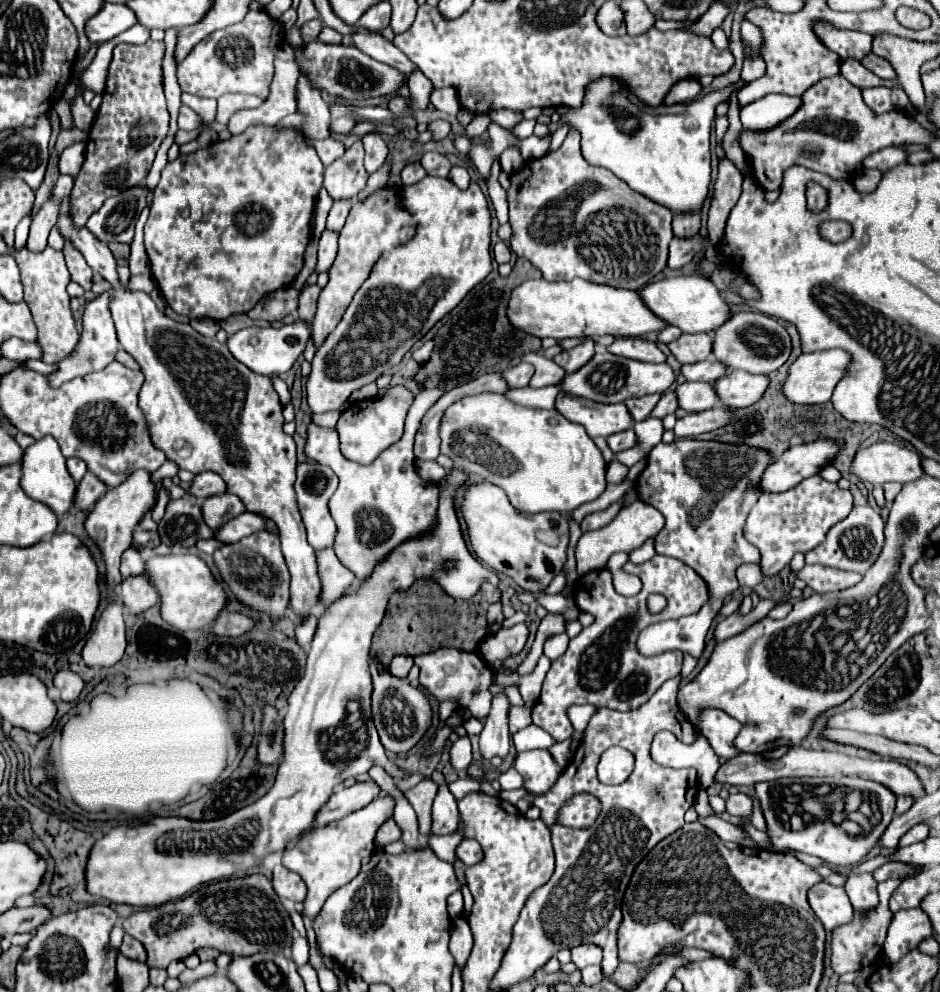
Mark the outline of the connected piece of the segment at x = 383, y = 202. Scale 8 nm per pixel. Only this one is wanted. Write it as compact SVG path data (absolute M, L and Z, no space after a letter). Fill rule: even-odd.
M385 186L369 194L365 200L353 202L353 208L347 216L347 222L339 234L339 250L337 260L333 268L329 270L329 282L321 290L321 296L317 300L317 314L313 320L313 340L315 346L319 346L327 334L335 328L335 324L341 320L343 312L351 304L353 294L359 290L359 286L369 278L369 272L373 268L373 262L383 254L385 248L405 244L415 236L417 222L413 216L403 208L401 202L401 188L397 186Z

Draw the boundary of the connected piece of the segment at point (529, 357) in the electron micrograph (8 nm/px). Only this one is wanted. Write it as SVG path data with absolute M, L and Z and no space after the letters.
M527 352L525 356L521 356L521 360L531 362L535 366L535 374L533 374L533 378L529 382L535 388L541 388L541 386L557 386L559 380L565 378L565 372L557 364L553 364L553 360L545 358L539 352Z

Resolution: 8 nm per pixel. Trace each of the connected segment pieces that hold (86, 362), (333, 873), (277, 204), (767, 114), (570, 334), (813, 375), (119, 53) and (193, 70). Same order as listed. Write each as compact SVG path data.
M101 294L95 300L91 300L85 308L83 314L83 332L81 332L81 344L77 346L77 350L73 352L73 356L65 358L59 362L59 372L49 376L51 386L61 386L67 380L73 380L75 376L85 376L89 372L97 372L103 370L109 362L113 362L115 352L117 352L117 334L115 334L115 326L111 320L111 312L109 312L109 294Z
M389 796L377 798L363 806L361 810L345 816L343 820L331 822L327 826L315 828L301 836L293 848L285 848L281 864L289 868L291 872L297 872L303 882L307 884L307 898L305 898L305 908L301 916L315 918L317 912L321 912L325 900L343 884L351 882L361 868L361 858L369 856L375 850L375 832L377 828L393 814L393 800Z
M253 124L245 132L231 136L227 140L219 140L207 148L201 148L191 154L181 154L177 160L169 162L163 172L161 180L155 188L155 196L151 202L151 212L145 222L145 248L149 252L149 264L151 272L157 280L157 286L161 294L165 296L167 304L173 308L173 312L187 316L187 318L211 318L211 320L225 320L233 314L245 314L249 312L263 294L275 292L283 286L289 286L293 278L303 268L303 252L311 240L311 220L315 212L317 192L323 186L323 162L319 160L315 148L309 144L309 138L297 130L297 128L277 128L277 126L265 126L265 124Z
M769 94L753 104L741 106L741 124L747 130L767 130L789 118L801 106L801 98L785 94Z
M581 278L573 282L547 282L547 280L527 280L517 286L511 294L507 308L509 322L521 332L537 338L579 338L579 336L645 336L649 332L663 330L667 324L657 318L633 290L619 290L603 284L585 282Z
M821 350L811 354L801 354L787 370L783 382L783 394L795 404L823 404L829 402L835 384L843 376L845 366L849 364L849 354L845 350Z
M147 40L141 46L115 46L107 86L103 90L103 102L89 130L85 162L79 176L75 178L75 186L71 192L71 218L77 226L83 226L87 218L97 212L109 196L117 196L117 192L143 182L157 148L169 132L169 110L161 76L163 54L163 40Z
M249 12L239 24L213 32L189 52L189 56L177 66L181 90L205 98L241 92L267 100L273 78L273 56L281 46L281 40L281 28L267 12Z

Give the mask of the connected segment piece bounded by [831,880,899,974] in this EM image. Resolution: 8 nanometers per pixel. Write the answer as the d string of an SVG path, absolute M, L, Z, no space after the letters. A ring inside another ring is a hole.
M885 880L885 882L879 883L877 885L879 904L876 908L866 912L864 916L854 910L854 918L849 924L833 928L833 932L831 932L831 968L835 974L847 974L847 972L871 966L877 960L877 956L881 954L881 948L883 948L885 932L887 932L891 916L893 916L889 909L889 898L897 886L899 886L899 880ZM845 930L849 930L849 936L843 936Z

